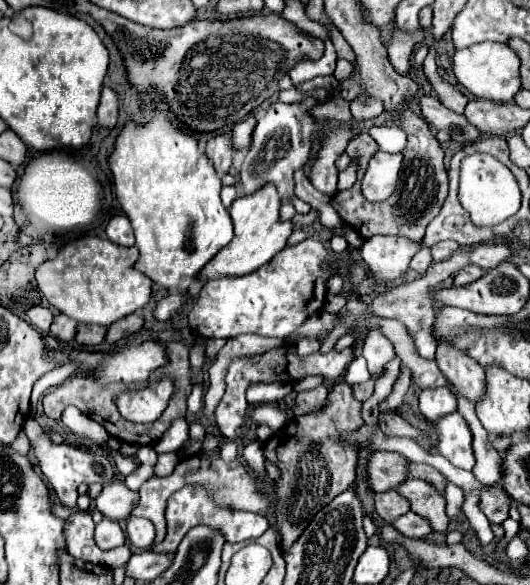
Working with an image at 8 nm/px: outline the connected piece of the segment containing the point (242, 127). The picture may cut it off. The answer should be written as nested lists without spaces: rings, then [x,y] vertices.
[[[250,114],[246,120],[234,124],[230,136],[232,136],[232,146],[236,150],[248,150],[252,144],[252,132],[256,128],[256,118]]]

